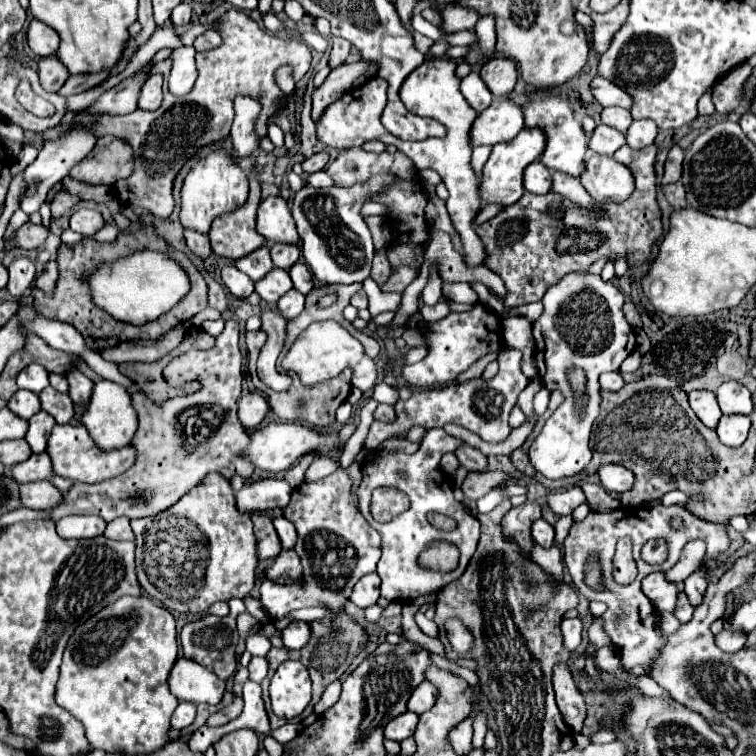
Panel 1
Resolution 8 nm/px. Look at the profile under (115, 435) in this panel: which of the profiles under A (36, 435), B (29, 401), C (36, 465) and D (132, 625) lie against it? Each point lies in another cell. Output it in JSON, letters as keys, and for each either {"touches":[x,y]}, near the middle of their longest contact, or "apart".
{"A":"apart","B":"apart","C":"apart","D":"apart"}

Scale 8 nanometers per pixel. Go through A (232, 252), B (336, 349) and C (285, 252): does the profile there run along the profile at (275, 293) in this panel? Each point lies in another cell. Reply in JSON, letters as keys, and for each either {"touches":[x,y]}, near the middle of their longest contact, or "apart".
{"A":"apart","B":"apart","C":{"touches":[281,268]}}

